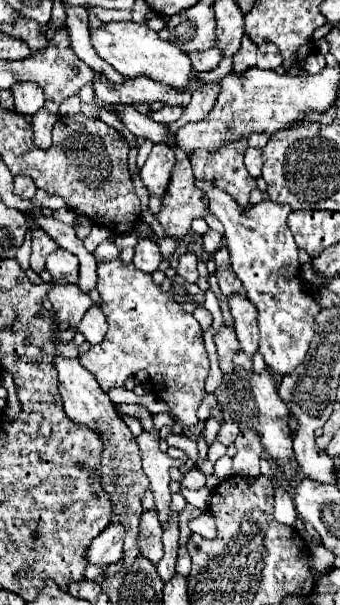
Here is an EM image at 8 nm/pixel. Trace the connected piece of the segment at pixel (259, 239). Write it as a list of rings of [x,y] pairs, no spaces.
[[[196,179],[196,187],[206,193],[210,201],[210,213],[222,223],[234,273],[244,283],[248,299],[258,309],[258,351],[264,355],[268,369],[276,375],[294,371],[304,361],[304,355],[316,331],[314,315],[322,307],[316,303],[312,293],[302,291],[302,281],[298,277],[298,245],[294,243],[292,231],[286,223],[292,209],[274,201],[260,201],[250,209],[242,209],[230,195],[218,191],[218,187],[210,187],[210,183],[202,183]]]

